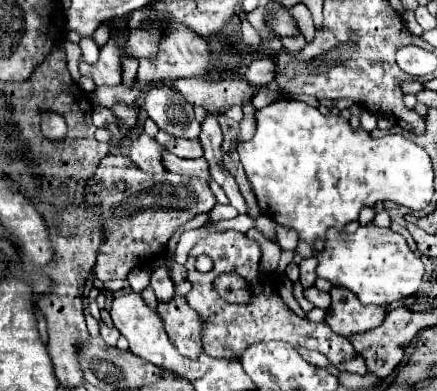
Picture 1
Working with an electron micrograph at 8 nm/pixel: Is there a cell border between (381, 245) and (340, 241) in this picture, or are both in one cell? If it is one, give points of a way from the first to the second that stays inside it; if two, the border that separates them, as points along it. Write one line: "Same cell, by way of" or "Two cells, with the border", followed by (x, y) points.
Same cell, by way of (374, 261), (353, 262)

